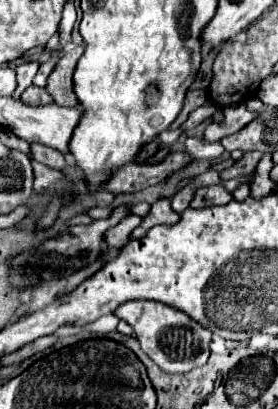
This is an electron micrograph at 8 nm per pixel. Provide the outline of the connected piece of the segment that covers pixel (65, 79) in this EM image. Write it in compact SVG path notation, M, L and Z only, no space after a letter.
M81 47L67 51L67 55L59 59L59 63L55 65L53 73L47 79L47 91L61 107L79 107L73 91L73 71L81 55L83 55Z

